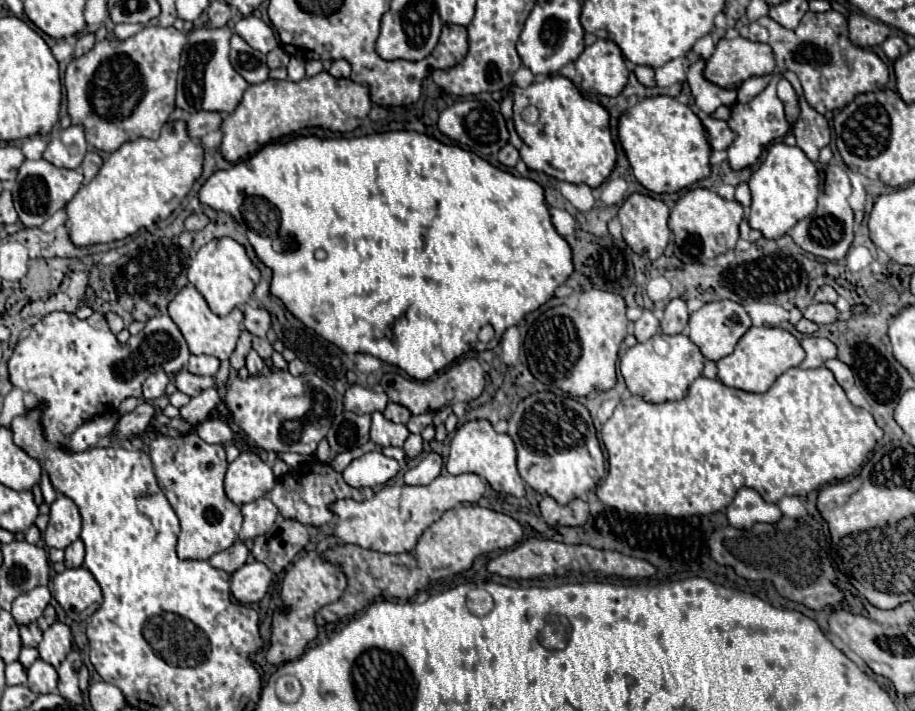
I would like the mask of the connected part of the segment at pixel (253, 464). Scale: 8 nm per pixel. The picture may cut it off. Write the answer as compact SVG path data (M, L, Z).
M244 451L228 465L228 473L224 479L224 491L228 499L236 505L244 505L264 497L276 485L276 477L272 469L250 451Z

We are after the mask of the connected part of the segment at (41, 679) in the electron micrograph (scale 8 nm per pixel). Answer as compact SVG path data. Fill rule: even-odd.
M36 659L34 665L28 669L28 687L36 693L58 693L58 673L56 669L42 661Z

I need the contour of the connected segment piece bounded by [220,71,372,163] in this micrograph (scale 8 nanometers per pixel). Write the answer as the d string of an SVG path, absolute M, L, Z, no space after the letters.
M322 71L314 77L306 77L298 83L268 79L262 85L250 85L236 107L236 111L222 121L222 145L220 153L226 161L240 161L268 143L278 141L284 135L292 135L304 127L326 127L340 133L354 131L370 113L370 89L350 79L336 79Z

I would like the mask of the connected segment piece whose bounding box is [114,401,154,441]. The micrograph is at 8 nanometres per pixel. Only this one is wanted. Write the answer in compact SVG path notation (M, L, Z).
M142 401L134 411L120 417L120 421L116 425L114 439L116 441L126 441L128 437L142 433L150 425L152 419L154 419L154 407L146 401Z

